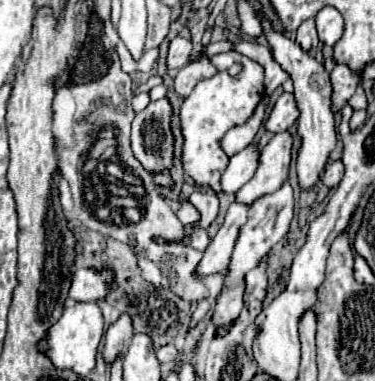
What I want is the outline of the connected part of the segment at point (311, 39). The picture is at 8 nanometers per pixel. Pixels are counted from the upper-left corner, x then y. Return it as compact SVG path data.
M309 18L305 20L299 28L297 28L297 44L305 50L305 52L311 52L319 40L317 40L317 30L315 30L315 20Z

